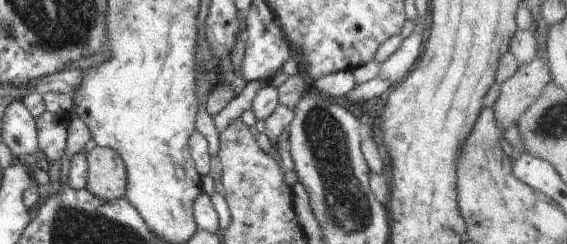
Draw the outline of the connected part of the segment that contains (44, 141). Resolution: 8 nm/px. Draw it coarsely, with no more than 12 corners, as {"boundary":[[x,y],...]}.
{"boundary":[[44,111],[35,118],[46,160],[64,156],[67,115]]}

